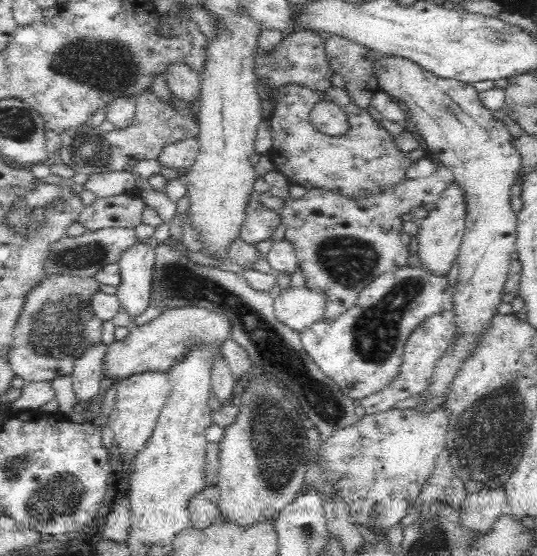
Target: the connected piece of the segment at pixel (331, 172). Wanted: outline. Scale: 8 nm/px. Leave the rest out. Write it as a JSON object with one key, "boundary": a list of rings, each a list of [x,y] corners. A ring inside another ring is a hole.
{"boundary":[[[289,84],[278,88],[278,94],[278,104],[275,105],[275,110],[269,116],[273,141],[272,148],[266,156],[270,159],[274,168],[285,176],[289,184],[308,189],[320,188],[331,191],[336,196],[343,196],[343,199],[349,201],[361,201],[367,199],[368,196],[379,195],[384,191],[389,192],[406,180],[405,171],[412,163],[411,159],[397,148],[395,137],[389,134],[365,109],[352,103],[344,88],[337,88],[331,84],[325,92],[319,92],[317,89],[310,90],[304,85]],[[322,101],[339,104],[347,112],[350,128],[346,134],[331,137],[320,134],[309,125],[309,112]]]}

